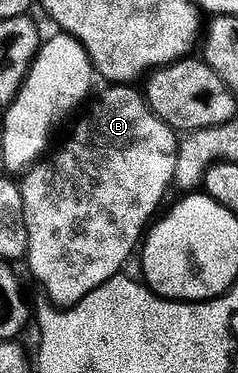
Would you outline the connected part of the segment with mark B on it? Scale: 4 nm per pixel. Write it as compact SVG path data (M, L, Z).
M112 85L94 101L87 106L88 114L77 123L72 138L56 154L37 161L19 182L28 228L26 265L32 268L37 283L44 285L47 300L61 309L71 309L111 277L121 276L120 268L131 257L133 260L146 230L161 212L160 204L168 188L173 188L178 163L178 133L154 115L141 90Z

